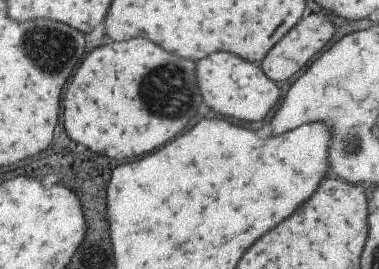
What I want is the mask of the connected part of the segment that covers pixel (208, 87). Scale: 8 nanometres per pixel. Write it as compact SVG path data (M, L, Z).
M213 53L201 59L201 81L199 81L199 61L197 61L195 79L197 79L197 87L203 103L211 111L233 117L237 121L245 121L245 123L259 121L279 101L280 86L265 77L258 63L239 59L229 53Z

